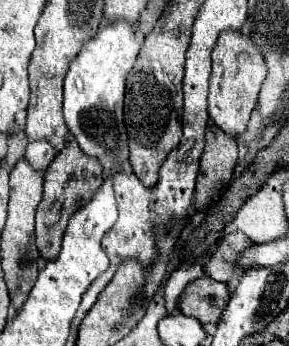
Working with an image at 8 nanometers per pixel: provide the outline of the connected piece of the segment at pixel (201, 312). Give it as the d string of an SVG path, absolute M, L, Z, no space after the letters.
M206 275L188 283L178 299L178 309L186 317L194 317L200 323L218 323L222 307L226 307L230 289L226 283L208 279Z

